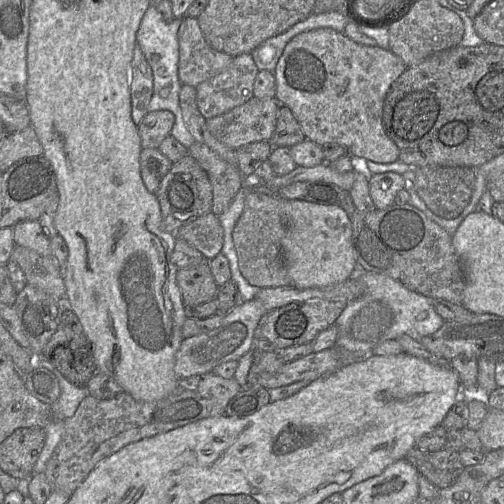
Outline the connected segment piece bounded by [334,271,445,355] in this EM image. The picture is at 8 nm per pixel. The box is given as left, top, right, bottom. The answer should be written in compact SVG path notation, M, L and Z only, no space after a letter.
M365 271L359 277L354 277L365 286L363 295L346 303L345 308L336 319L334 325L337 328L336 345L361 355L369 355L373 348L385 340L396 340L401 335L408 335L418 341L436 332L445 322L435 310L432 298L409 290L401 282L385 275Z

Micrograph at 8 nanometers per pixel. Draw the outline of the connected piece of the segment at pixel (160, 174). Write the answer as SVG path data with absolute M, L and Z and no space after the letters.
M142 148L139 161L142 181L155 194L173 163L157 148Z

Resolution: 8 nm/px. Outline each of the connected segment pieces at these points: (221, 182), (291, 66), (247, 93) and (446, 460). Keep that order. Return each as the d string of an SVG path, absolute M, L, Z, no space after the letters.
M194 142L188 148L193 157L206 171L212 186L212 208L216 216L222 215L243 185L244 176L237 166L221 159L206 144Z
M318 28L296 35L286 45L273 72L276 82L275 98L280 105L287 106L291 110L307 140L315 142L320 146L326 143L336 143L342 145L347 149L348 154L356 160L370 160L376 163L392 163L398 160L399 151L396 144L385 132L382 121L383 105L391 85L406 69L407 66L403 60L394 54L390 49L359 44L347 37L344 32L339 32L332 28Z
M251 54L233 57L222 72L195 88L199 112L207 120L250 100L258 72Z
M413 447L404 459L438 489L451 486L465 468L460 460L460 452L449 449L430 452Z

